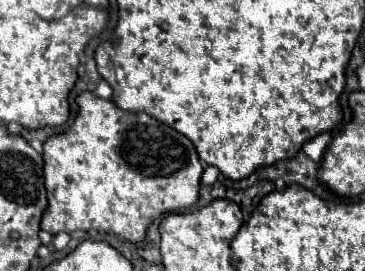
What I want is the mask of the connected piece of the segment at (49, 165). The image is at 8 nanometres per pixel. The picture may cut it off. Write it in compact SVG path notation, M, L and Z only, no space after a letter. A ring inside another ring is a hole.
M90 91L80 93L76 103L78 113L74 123L66 131L44 141L44 185L48 195L48 207L42 215L44 231L56 235L60 231L72 233L78 229L96 229L116 233L132 243L138 243L144 239L146 227L154 217L190 207L198 201L200 175L204 167L188 137L146 113L122 111L112 101L100 99Z

